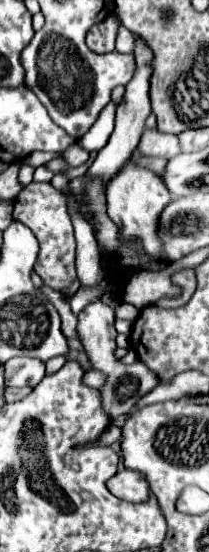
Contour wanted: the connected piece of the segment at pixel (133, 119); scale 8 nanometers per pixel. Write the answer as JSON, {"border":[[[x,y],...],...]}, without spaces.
{"border":[[[136,37],[134,57],[136,57],[136,71],[134,71],[134,77],[130,79],[130,83],[126,85],[126,93],[124,93],[124,97],[122,97],[122,101],[118,105],[114,133],[110,135],[110,141],[106,143],[106,147],[102,147],[102,151],[98,151],[96,161],[86,171],[86,175],[90,175],[90,177],[102,177],[104,181],[108,181],[114,173],[118,173],[122,169],[122,165],[132,157],[134,149],[138,147],[140,137],[144,133],[144,121],[152,113],[152,105],[150,105],[150,77],[152,77],[152,69],[154,69],[152,67],[154,53],[148,47],[148,43],[142,41],[142,37]]]}

